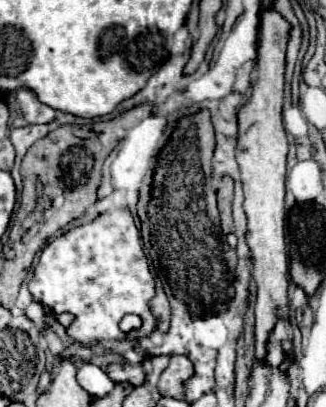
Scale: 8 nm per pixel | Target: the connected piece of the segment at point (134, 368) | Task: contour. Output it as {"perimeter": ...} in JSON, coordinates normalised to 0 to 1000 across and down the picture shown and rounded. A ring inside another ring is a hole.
{"perimeter":[[[374,882],[368,892],[337,892],[325,902],[331,926],[362,946],[362,941],[399,941],[405,951],[429,951],[448,936],[448,907],[442,887],[399,892],[393,882]]]}

